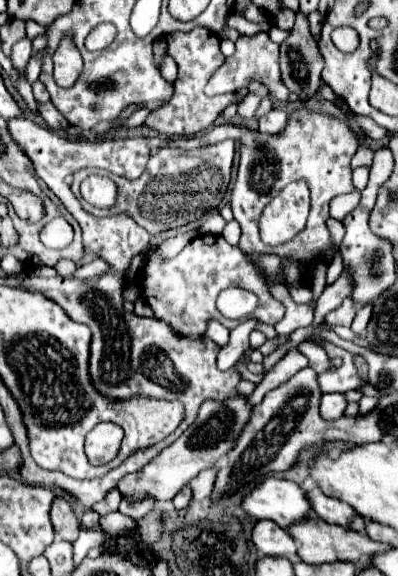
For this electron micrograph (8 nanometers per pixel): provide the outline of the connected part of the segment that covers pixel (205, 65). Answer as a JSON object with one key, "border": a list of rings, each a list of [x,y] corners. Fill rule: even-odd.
{"border":[[[192,29],[188,33],[176,31],[172,35],[168,35],[166,41],[168,41],[168,55],[172,55],[178,65],[178,79],[174,83],[174,97],[170,99],[170,103],[166,107],[152,111],[146,117],[144,127],[154,129],[164,137],[182,137],[182,135],[192,137],[192,135],[208,129],[228,105],[238,101],[238,97],[236,95],[218,95],[218,97],[204,95],[204,87],[206,87],[208,79],[224,61],[224,55],[218,49],[220,39],[216,37],[216,33],[212,33],[208,29]]]}

